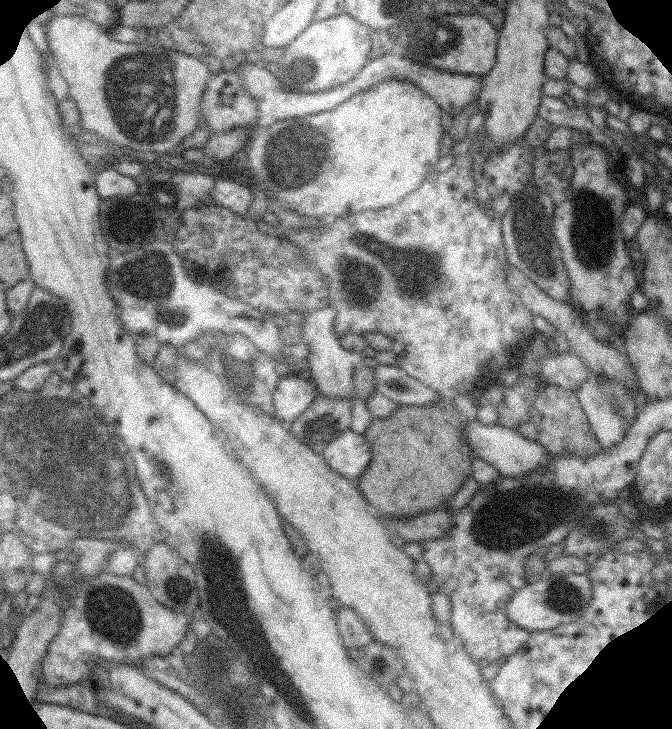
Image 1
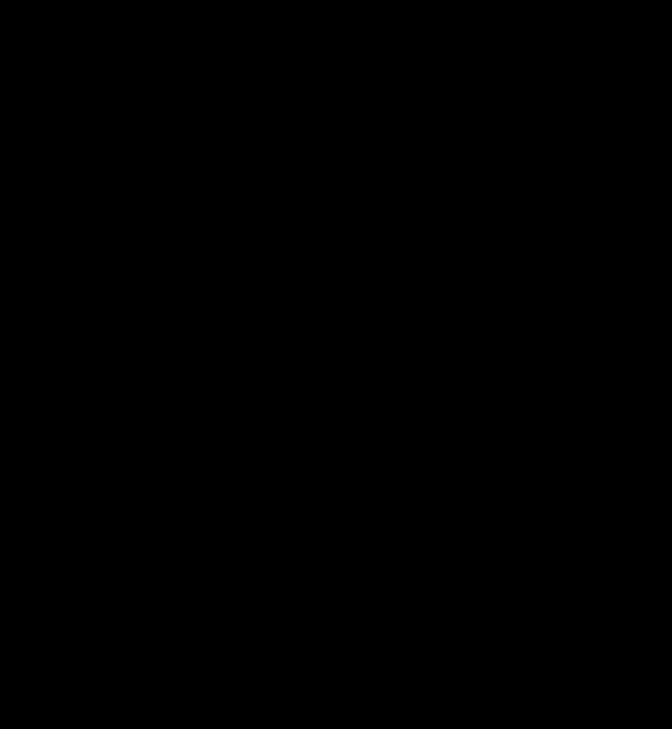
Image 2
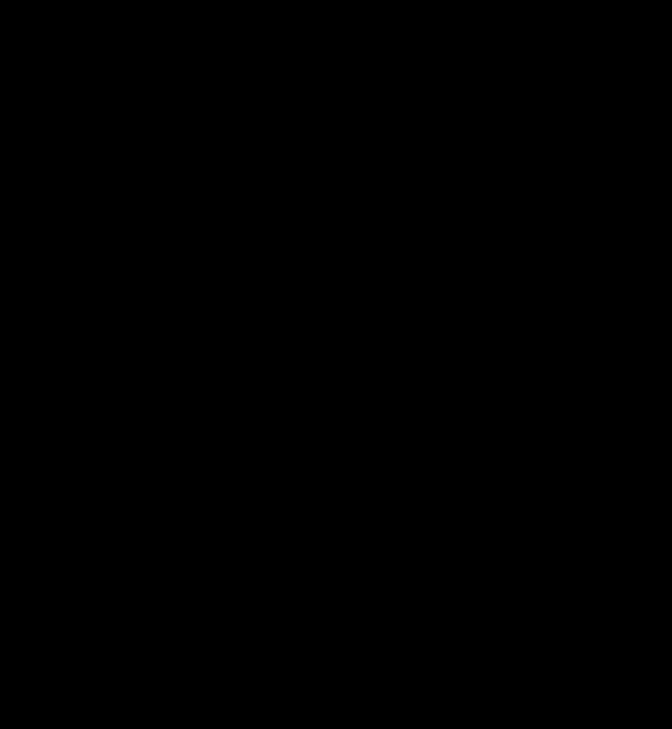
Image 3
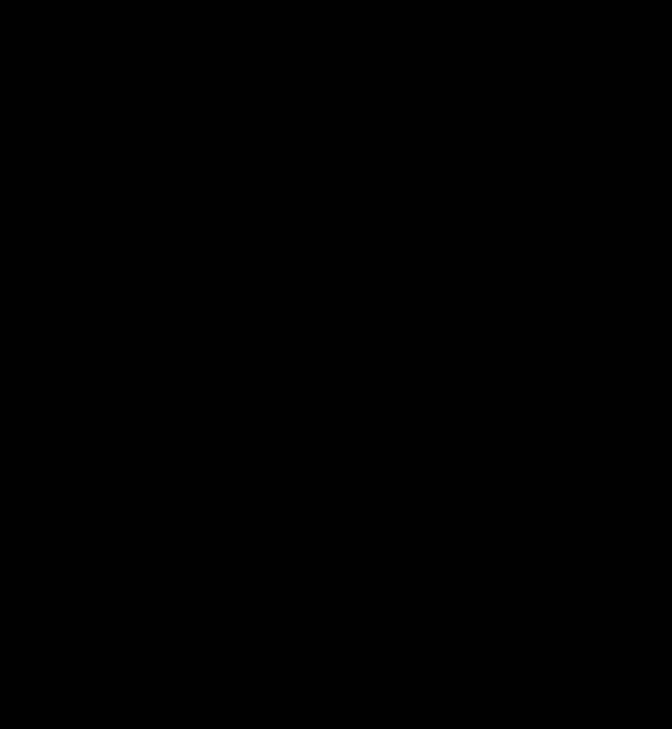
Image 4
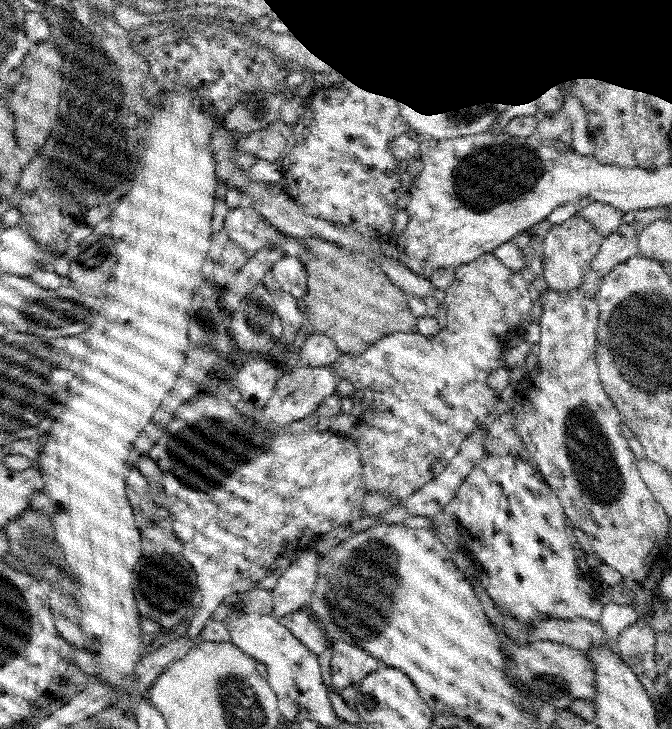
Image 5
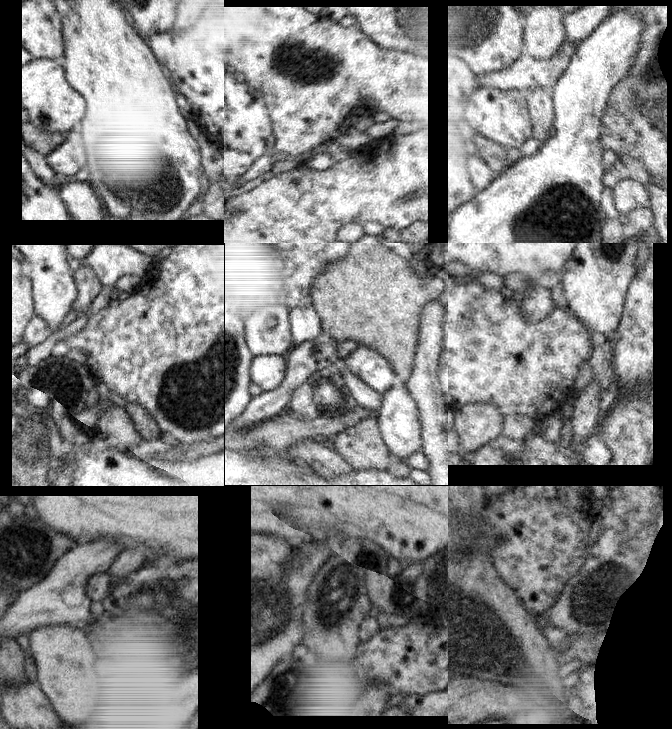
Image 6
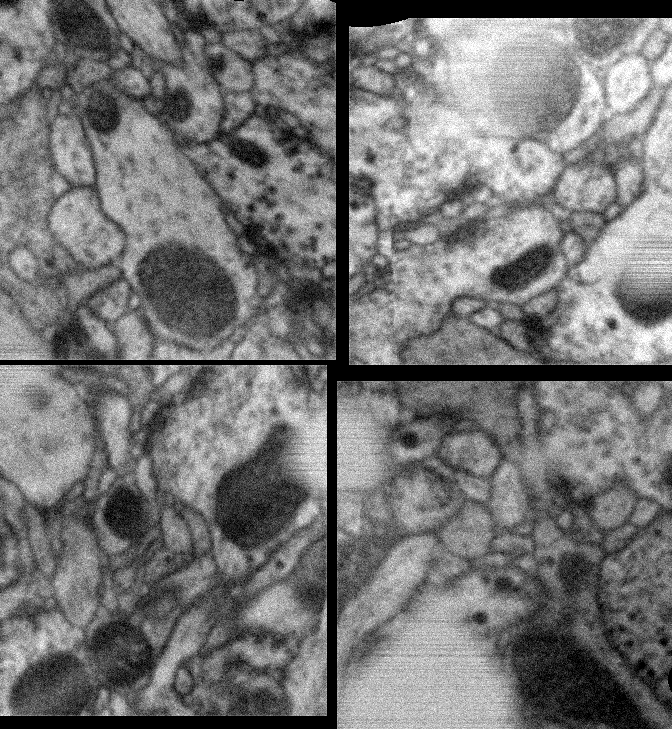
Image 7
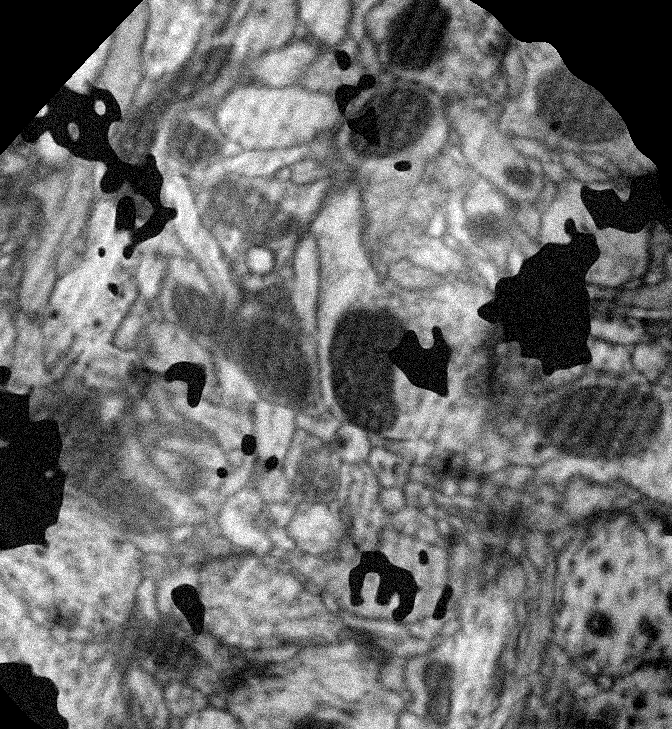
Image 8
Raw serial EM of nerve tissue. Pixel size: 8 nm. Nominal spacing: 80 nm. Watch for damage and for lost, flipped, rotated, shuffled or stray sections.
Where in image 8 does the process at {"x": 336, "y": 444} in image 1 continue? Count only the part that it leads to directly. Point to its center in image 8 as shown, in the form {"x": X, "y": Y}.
{"x": 357, "y": 512}

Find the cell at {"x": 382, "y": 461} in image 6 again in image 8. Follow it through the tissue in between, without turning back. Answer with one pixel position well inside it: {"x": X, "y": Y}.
{"x": 272, "y": 483}

